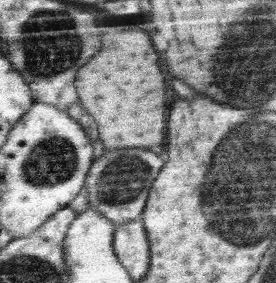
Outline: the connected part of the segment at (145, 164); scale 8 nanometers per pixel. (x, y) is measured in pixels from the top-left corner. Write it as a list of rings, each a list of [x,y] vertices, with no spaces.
[[[105,150],[87,173],[85,190],[88,206],[98,210],[116,226],[134,221],[145,212],[151,184],[159,174],[163,160],[151,150]]]

